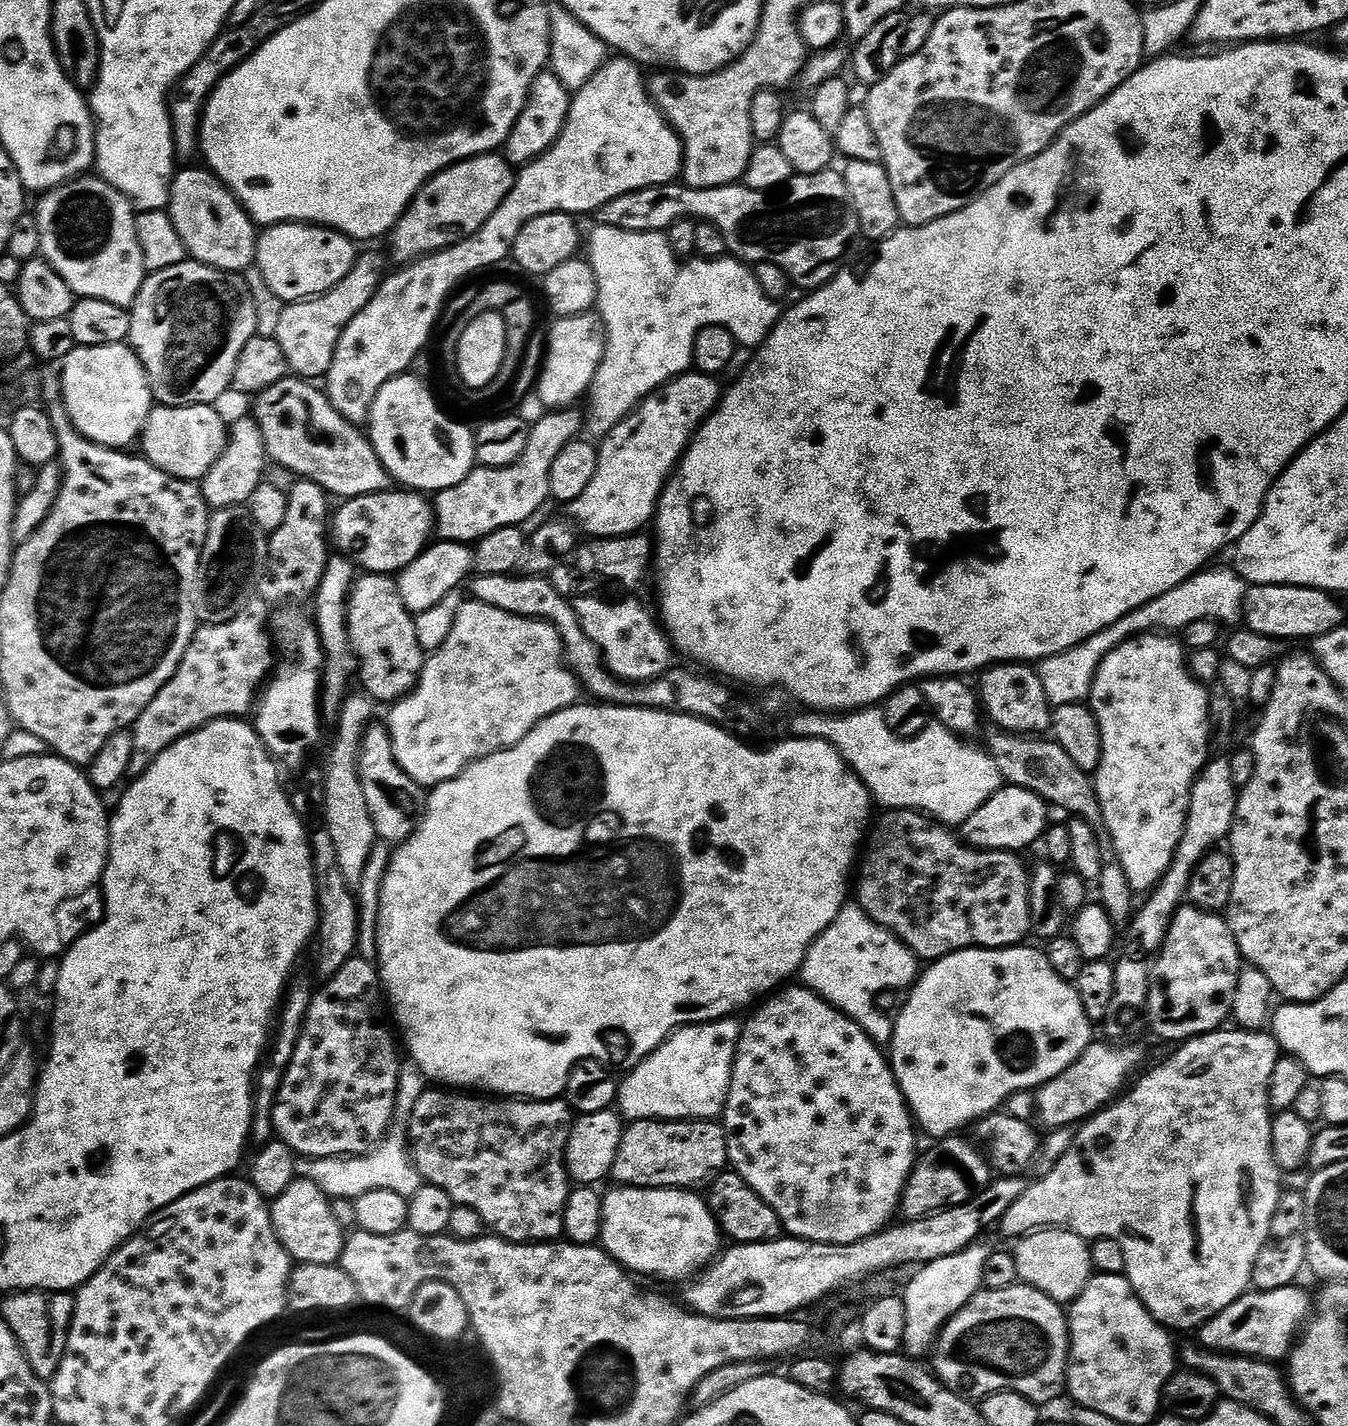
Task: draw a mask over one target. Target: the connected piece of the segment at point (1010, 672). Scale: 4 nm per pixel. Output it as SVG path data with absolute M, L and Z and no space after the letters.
M1031 663L993 664L979 673L978 680L978 699L987 719L989 716L995 727L1022 736L1044 734L1051 729L1054 704L1049 700L1046 690L1042 690L1042 678Z

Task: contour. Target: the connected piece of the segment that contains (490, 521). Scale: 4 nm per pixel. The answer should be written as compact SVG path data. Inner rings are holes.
M548 410L545 416L528 430L526 450L514 463L505 468L486 468L477 466L471 474L458 486L450 486L446 490L435 493L434 496L434 532L440 540L453 540L459 544L475 545L476 541L486 538L486 534L494 534L494 530L514 528L527 525L527 520L543 506L549 503L548 471L554 466L554 458L562 454L562 450L571 440L577 439L585 427L585 417L580 417L576 410Z

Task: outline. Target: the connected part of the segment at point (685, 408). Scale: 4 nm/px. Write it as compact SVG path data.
M689 370L683 376L677 376L669 384L664 384L657 392L652 392L621 424L616 424L603 437L598 448L598 470L594 470L594 479L590 486L578 494L578 498L566 505L567 515L577 529L589 532L589 537L634 536L645 531L644 527L653 523L660 495L669 476L676 471L688 441L696 434L697 428L707 420L716 409L722 395L721 381L705 372Z

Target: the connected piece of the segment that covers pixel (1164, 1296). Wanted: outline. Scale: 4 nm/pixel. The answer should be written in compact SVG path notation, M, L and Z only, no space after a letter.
M1268 1030L1259 1032L1224 1031L1208 1032L1204 1036L1195 1036L1192 1040L1183 1041L1177 1047L1180 1049L1169 1060L1162 1061L1157 1068L1150 1069L1148 1073L1145 1071L1119 1099L1083 1121L1072 1137L1070 1150L1066 1150L1064 1157L1049 1172L1036 1178L1040 1180L1033 1179L1029 1183L1022 1198L1018 1198L1018 1202L1014 1202L1014 1206L1010 1206L1010 1210L1006 1210L1006 1214L998 1225L998 1232L1001 1232L1009 1242L1015 1242L1021 1236L1029 1235L1033 1230L1041 1228L1066 1228L1074 1234L1083 1236L1089 1242L1102 1238L1110 1238L1114 1242L1118 1242L1118 1246L1122 1246L1122 1250L1126 1254L1124 1275L1132 1283L1132 1289L1136 1291L1148 1313L1169 1330L1175 1330L1175 1328L1199 1329L1200 1325L1217 1316L1222 1310L1226 1310L1226 1306L1230 1306L1239 1296L1249 1291L1254 1262L1258 1262L1258 1254L1262 1250L1262 1246L1272 1235L1270 1222L1274 1218L1274 1210L1278 1206L1278 1198L1282 1191L1282 1185L1280 1185L1282 1173L1274 1162L1274 1154L1272 1153L1274 1116L1268 1106L1270 1073L1274 1071L1274 1062L1278 1062L1278 1058L1282 1055L1281 1046L1276 1041L1276 1037Z

